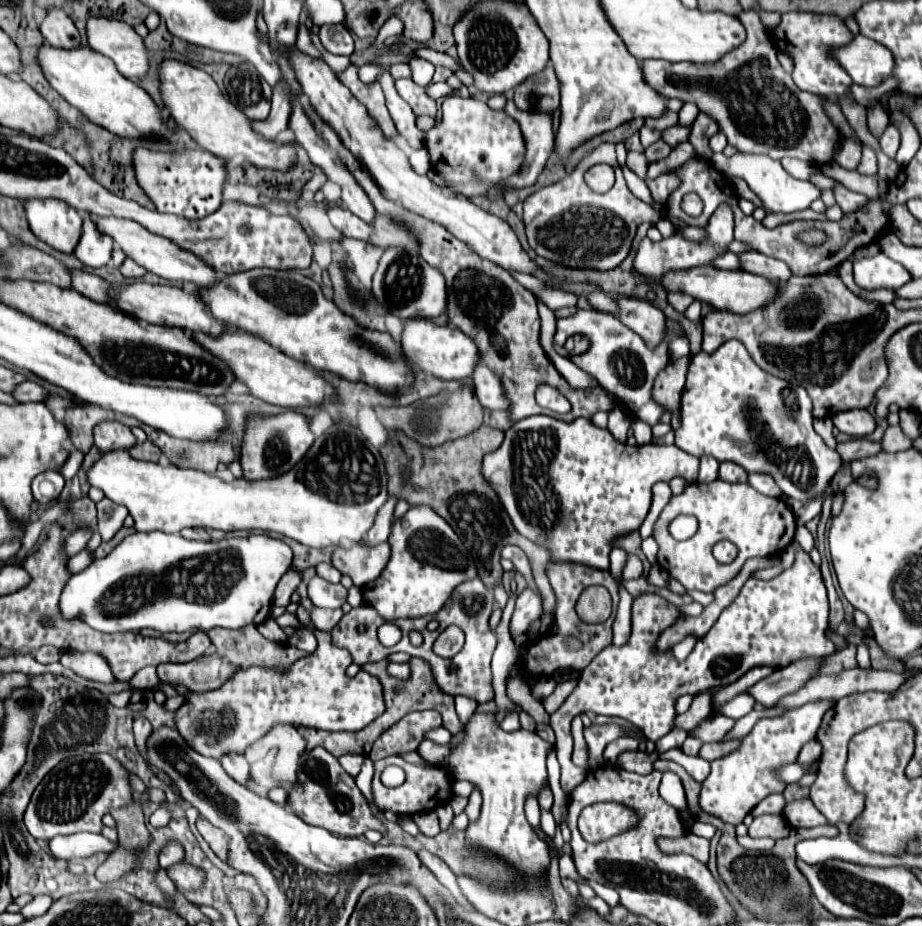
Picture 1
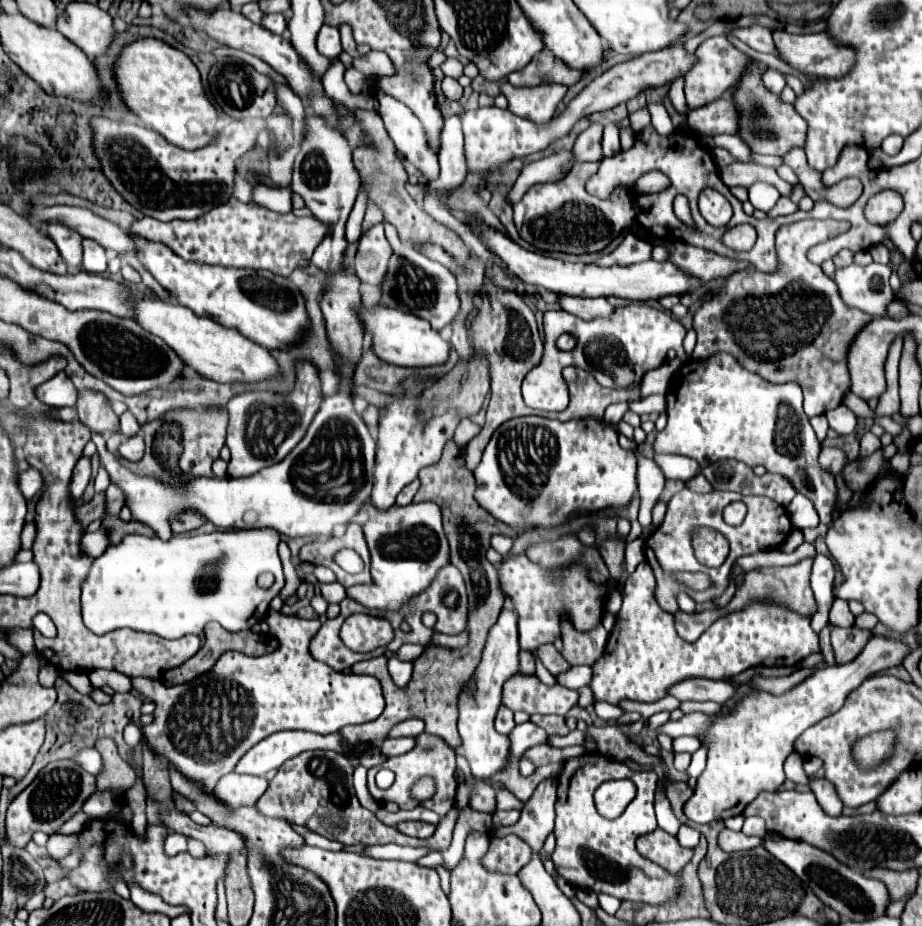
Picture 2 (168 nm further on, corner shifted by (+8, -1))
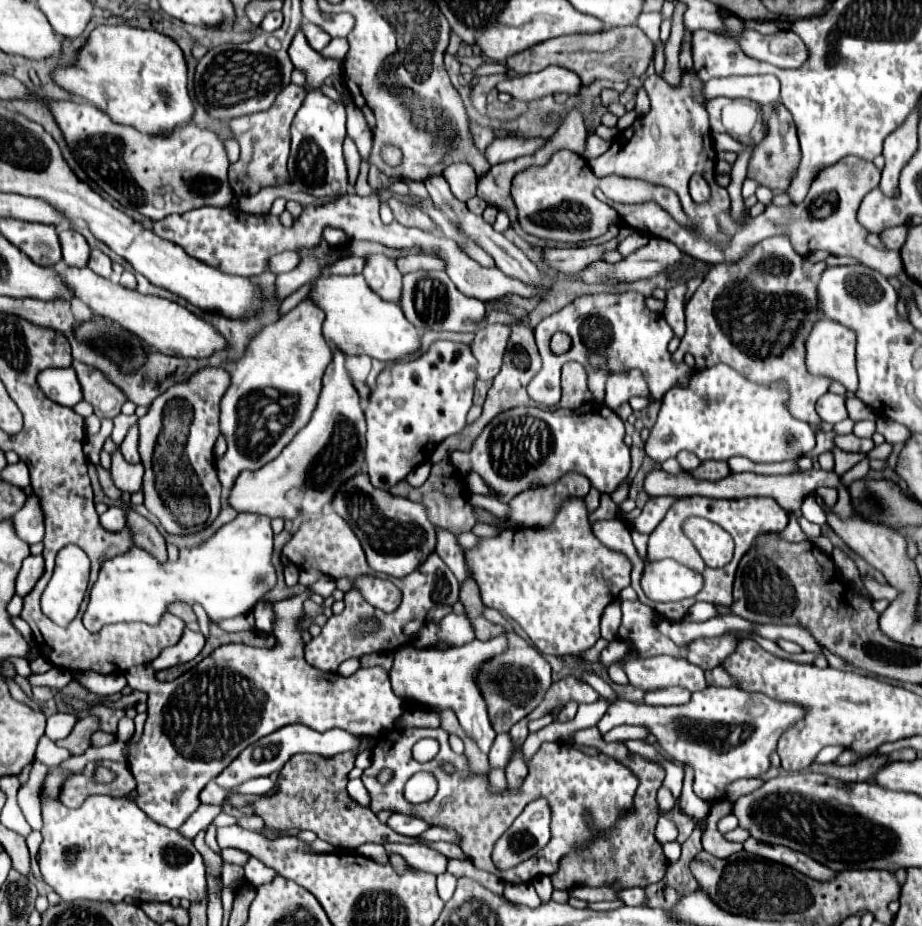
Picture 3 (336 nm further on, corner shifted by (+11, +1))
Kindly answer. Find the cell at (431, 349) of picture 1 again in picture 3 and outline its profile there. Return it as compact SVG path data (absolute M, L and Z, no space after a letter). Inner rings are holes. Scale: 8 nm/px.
M362 274L354 276L328 276L312 284L306 300L324 310L326 322L322 324L322 336L328 344L346 356L370 356L382 362L394 362L420 348L416 328L406 320L398 304L384 302L370 290Z

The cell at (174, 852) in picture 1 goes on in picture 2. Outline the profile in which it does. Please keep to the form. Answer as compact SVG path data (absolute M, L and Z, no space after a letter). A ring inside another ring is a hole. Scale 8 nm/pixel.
M169 832L169 836L165 838L165 846L163 846L163 852L167 856L173 856L173 854L179 854L187 850L187 838L183 834L177 834L177 832Z

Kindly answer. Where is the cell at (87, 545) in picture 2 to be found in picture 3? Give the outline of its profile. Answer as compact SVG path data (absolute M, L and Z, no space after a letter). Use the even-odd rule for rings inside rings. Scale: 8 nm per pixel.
M110 506L102 516L100 516L100 522L106 530L110 532L118 532L126 526L126 510L120 508L120 506Z

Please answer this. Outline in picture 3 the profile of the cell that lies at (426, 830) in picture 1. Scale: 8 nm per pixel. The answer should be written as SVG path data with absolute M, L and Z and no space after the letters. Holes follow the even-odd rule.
M392 814L386 822L394 832L398 834L404 834L404 836L410 836L410 838L416 838L420 836L428 824L420 818L414 818L414 816L406 816L406 814Z

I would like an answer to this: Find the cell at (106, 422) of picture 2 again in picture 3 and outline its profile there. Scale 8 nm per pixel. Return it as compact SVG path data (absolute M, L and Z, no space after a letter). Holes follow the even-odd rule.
M74 360L72 368L76 370L78 380L82 384L84 400L94 406L94 414L98 418L118 416L122 404L128 400L124 392L120 392L120 388L116 388L116 384L112 384L108 376L104 376L104 372L88 364L80 364L78 360Z

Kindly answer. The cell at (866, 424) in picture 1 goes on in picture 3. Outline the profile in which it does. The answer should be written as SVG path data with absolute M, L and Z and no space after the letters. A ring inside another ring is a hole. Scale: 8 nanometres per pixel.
M826 392L824 396L820 396L820 400L816 402L816 412L828 424L836 424L836 422L842 422L848 418L848 412L844 406L844 396L838 396L832 392Z

